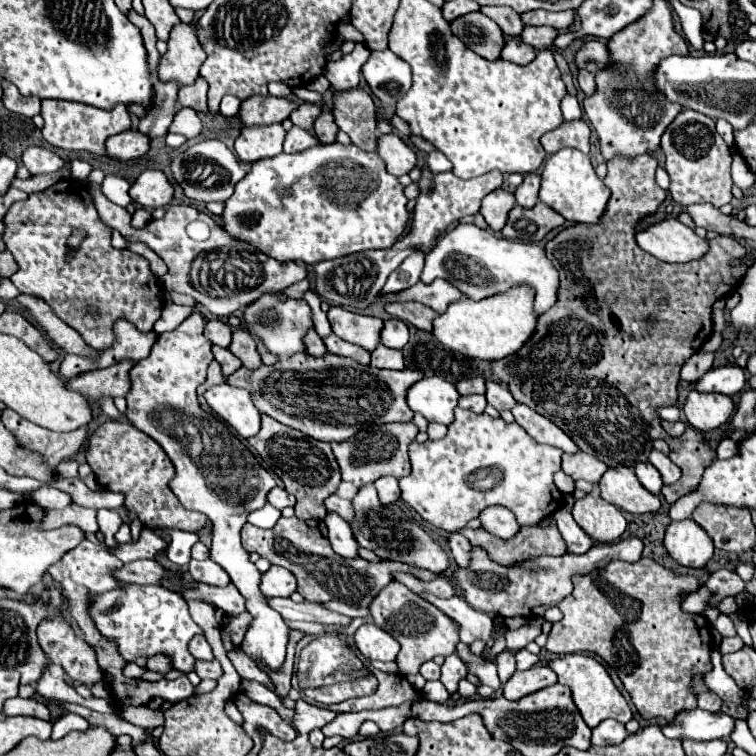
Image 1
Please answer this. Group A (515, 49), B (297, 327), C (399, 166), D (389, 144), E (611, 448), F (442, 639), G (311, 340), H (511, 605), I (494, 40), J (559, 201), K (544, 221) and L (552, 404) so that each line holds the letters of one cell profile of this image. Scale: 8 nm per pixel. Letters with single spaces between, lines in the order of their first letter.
A
B
C D
E L
F
G
H
I
J
K

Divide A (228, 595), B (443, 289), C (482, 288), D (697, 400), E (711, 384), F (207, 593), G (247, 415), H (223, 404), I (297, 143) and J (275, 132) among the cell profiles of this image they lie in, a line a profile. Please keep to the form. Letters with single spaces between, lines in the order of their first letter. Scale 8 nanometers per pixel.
A F
B
C
D
E
G H
I
J

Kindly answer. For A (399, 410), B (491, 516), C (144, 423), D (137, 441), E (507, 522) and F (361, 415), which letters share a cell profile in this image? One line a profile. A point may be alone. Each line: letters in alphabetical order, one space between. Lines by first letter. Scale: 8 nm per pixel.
A F
B E
C
D

